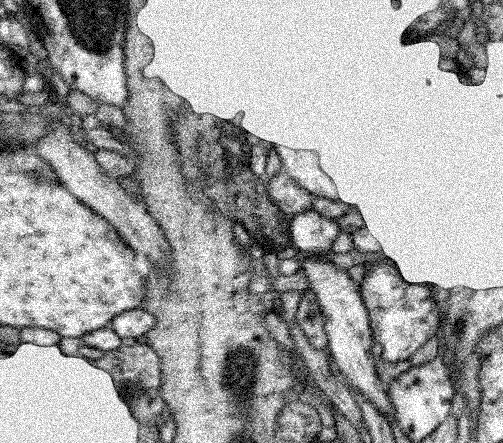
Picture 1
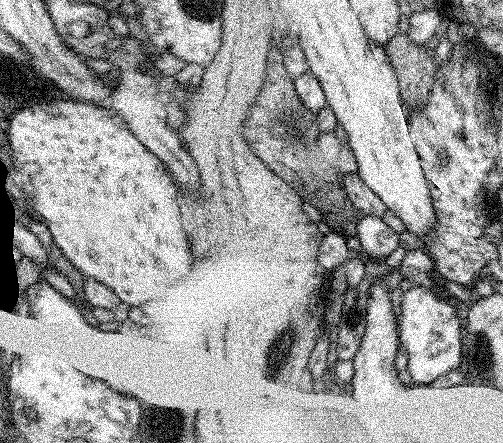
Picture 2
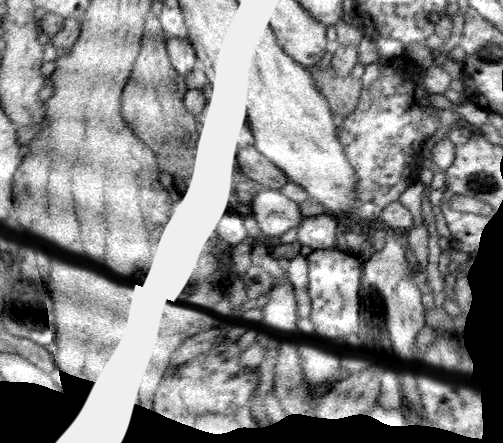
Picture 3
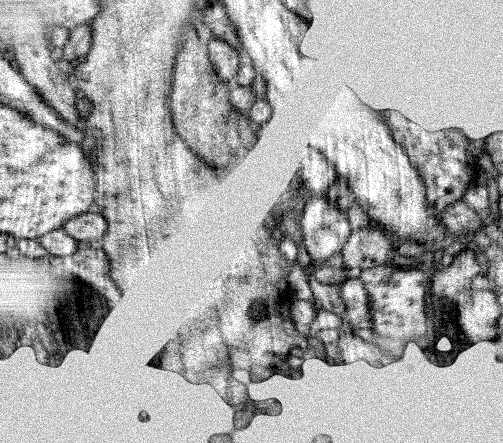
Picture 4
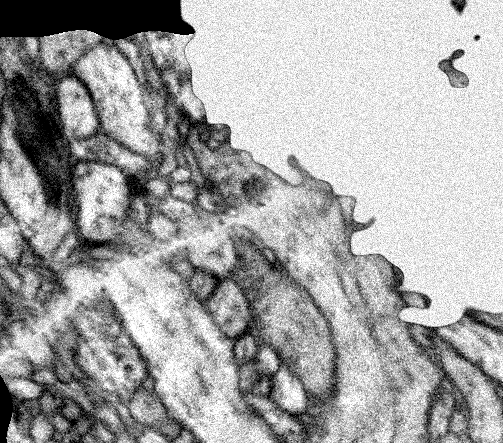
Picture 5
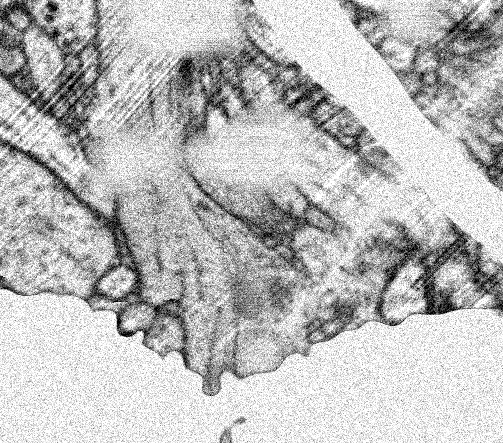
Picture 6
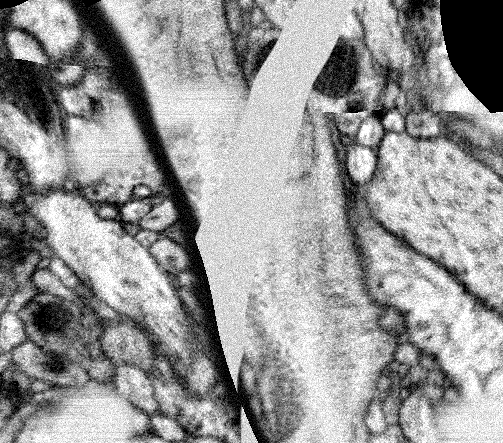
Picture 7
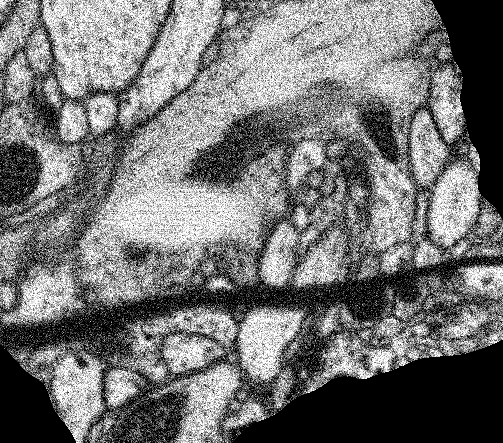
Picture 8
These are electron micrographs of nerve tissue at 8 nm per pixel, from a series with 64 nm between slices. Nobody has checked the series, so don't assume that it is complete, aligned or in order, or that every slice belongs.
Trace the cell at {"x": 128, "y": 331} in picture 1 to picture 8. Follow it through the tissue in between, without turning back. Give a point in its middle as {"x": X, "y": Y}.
{"x": 101, "y": 111}

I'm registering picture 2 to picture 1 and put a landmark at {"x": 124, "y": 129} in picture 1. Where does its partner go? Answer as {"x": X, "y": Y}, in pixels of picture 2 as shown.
{"x": 200, "y": 92}

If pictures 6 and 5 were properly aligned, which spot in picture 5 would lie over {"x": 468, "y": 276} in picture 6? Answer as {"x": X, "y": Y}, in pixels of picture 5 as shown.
{"x": 30, "y": 217}

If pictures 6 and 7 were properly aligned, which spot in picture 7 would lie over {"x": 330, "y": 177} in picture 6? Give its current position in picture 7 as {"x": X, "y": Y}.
{"x": 127, "y": 277}

